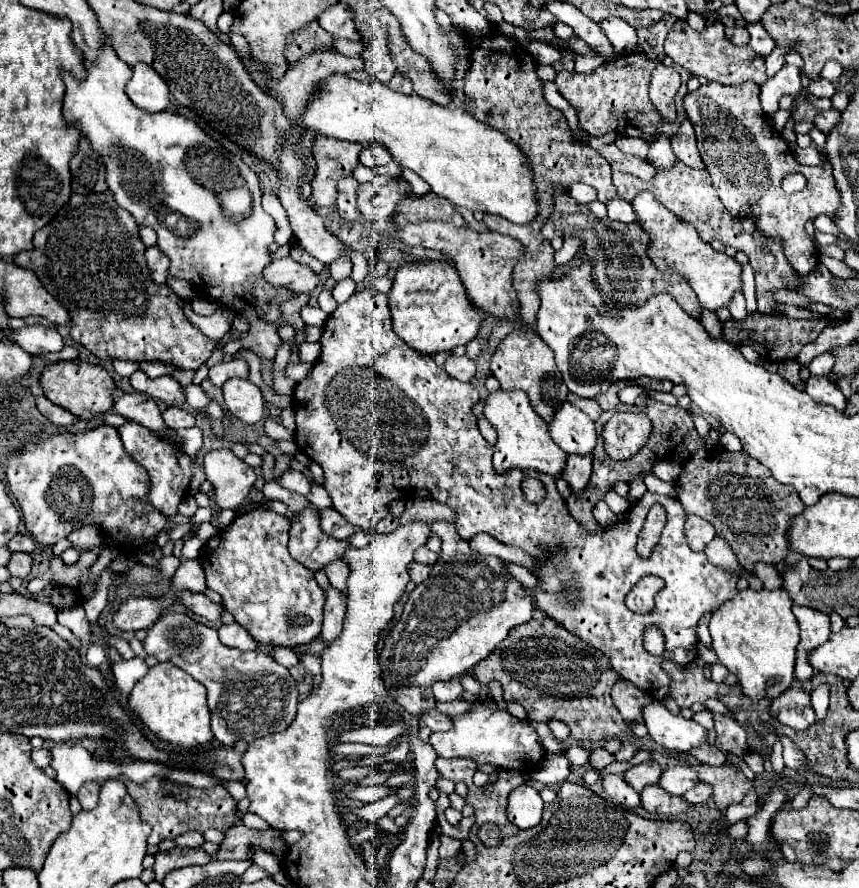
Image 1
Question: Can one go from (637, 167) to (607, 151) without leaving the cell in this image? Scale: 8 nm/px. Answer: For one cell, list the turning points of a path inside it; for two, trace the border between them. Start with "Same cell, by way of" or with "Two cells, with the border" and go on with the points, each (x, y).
Same cell, by way of (623, 158)

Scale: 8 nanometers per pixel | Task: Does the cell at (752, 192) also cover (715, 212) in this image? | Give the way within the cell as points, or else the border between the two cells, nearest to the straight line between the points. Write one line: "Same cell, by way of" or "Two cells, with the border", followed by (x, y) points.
Two cells, with the border (705, 169), (711, 174), (718, 196), (724, 203), (726, 210), (731, 211), (737, 217), (754, 215), (757, 220), (757, 227), (762, 234), (780, 240)

